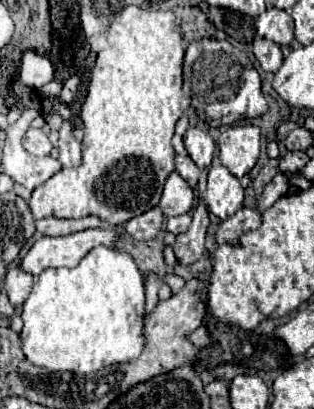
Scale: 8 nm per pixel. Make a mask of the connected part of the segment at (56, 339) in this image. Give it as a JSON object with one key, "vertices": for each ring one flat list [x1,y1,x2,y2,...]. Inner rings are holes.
{"vertices":[[94,247,74,269,58,267,40,273,38,281,32,285,30,297,24,301,22,321,24,329,20,333,22,351,26,359,48,371,70,371,70,373,90,373,106,365,124,363,136,359,144,349,144,277,138,271,134,259,112,247]]}

